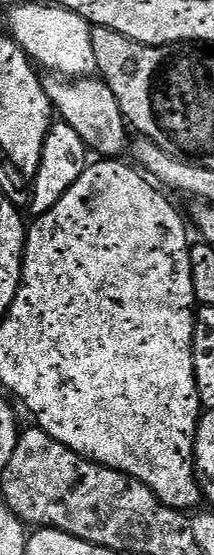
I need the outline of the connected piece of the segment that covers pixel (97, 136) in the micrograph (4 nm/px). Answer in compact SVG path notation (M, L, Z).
M46 74L42 76L42 85L57 119L61 123L72 126L72 130L76 130L76 134L84 138L86 147L91 153L99 152L97 155L102 158L118 158L127 151L128 125L120 110L120 102L116 102L116 94L112 94L105 80Z

